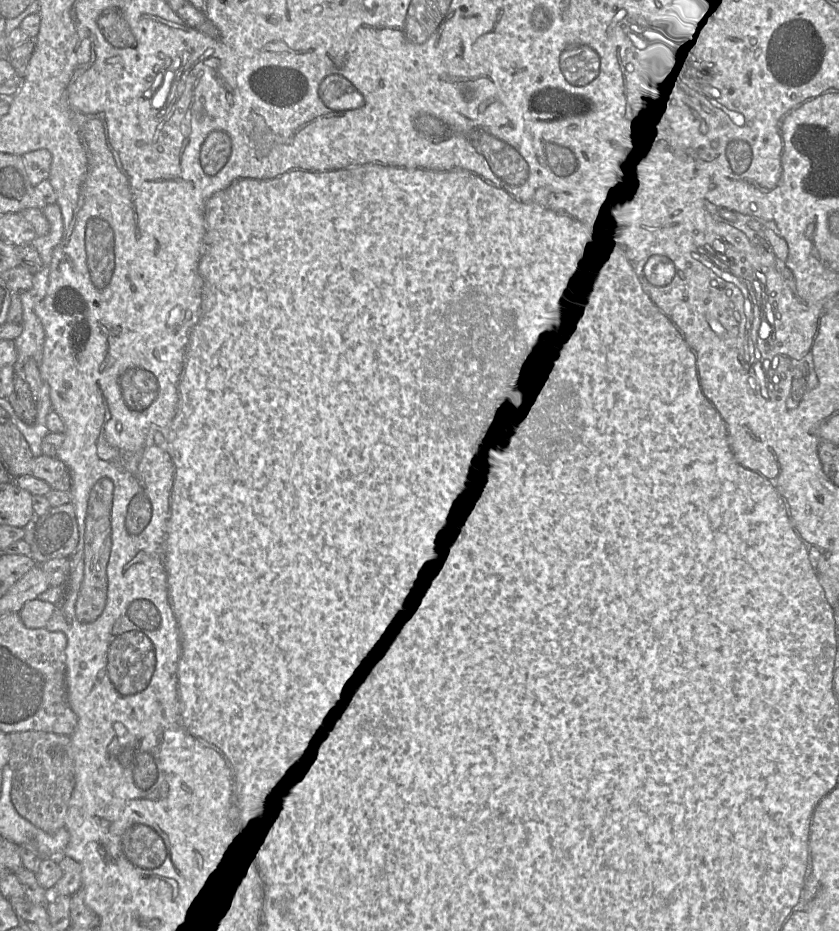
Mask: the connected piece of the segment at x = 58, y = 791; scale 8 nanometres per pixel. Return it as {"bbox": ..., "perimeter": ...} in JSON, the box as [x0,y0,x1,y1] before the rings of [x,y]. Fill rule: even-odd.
{"bbox":[8,731,75,834],"perimeter":[[[44,731],[9,734],[11,752],[8,766],[12,770],[11,801],[17,813],[47,834],[65,827],[69,801],[75,786],[75,769],[70,736]]]}

